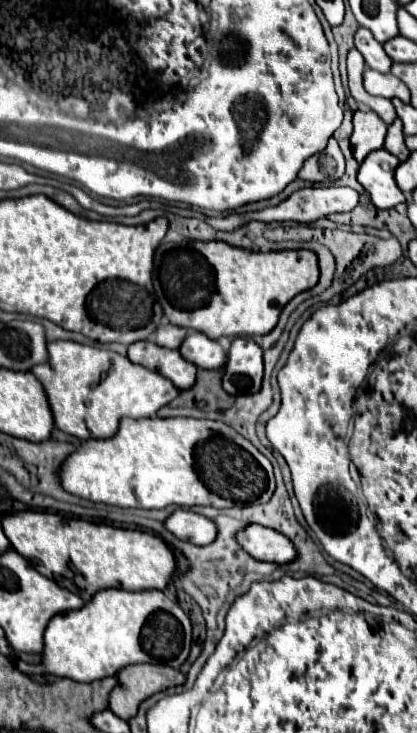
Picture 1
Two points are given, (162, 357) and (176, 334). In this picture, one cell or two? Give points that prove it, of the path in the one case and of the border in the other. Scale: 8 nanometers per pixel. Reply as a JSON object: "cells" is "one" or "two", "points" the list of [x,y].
{"cells":"two","points":[[153,338],[158,346],[163,346],[164,348],[169,349],[179,349]]}

